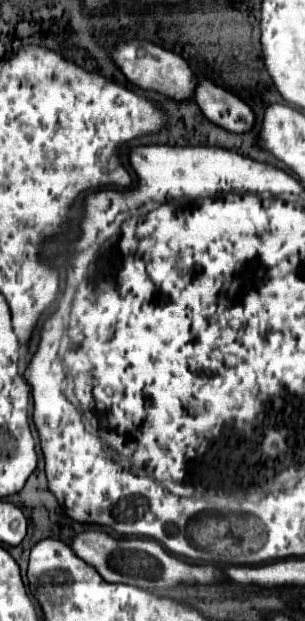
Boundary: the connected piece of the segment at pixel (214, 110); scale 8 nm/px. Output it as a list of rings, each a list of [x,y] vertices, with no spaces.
[[[199,79],[195,101],[209,121],[231,133],[247,133],[255,125],[251,107],[209,79]]]

